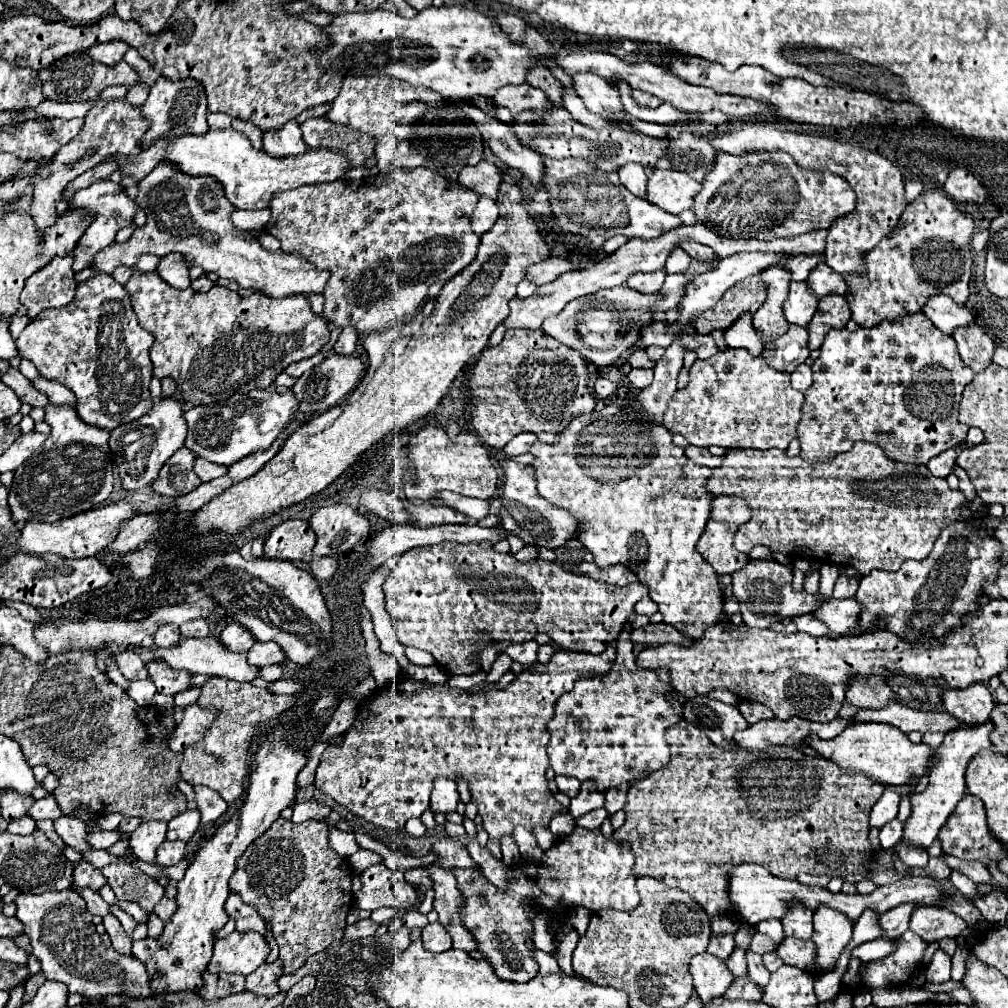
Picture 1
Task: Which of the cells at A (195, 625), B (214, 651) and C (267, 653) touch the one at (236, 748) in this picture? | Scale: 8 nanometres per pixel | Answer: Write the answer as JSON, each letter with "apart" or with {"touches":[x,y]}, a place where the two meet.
{"A":"apart","B":{"touches":[231,679]},"C":"apart"}

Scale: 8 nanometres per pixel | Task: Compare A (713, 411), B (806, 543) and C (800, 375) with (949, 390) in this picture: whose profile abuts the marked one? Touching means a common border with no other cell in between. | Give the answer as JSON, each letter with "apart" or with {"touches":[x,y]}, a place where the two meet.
{"A":{"touches":[801,413]},"B":{"touches":[851,448]},"C":{"touches":[812,379]}}

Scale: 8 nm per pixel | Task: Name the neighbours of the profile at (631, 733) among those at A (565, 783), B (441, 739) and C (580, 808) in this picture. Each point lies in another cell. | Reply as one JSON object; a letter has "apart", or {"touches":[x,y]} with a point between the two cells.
{"A":{"touches":[570,776]},"B":{"touches":[558,698]},"C":{"touches":[594,785]}}

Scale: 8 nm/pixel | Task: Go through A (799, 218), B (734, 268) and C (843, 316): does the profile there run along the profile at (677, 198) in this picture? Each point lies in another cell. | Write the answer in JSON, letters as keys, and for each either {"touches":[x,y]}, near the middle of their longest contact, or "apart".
{"A":{"touches":[696,196]},"B":"apart","C":"apart"}

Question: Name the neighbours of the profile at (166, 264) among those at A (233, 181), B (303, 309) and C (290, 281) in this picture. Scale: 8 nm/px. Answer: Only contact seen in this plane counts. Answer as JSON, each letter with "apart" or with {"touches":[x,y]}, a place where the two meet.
{"A":"apart","B":{"touches":[168,284]},"C":{"touches":[179,254]}}

